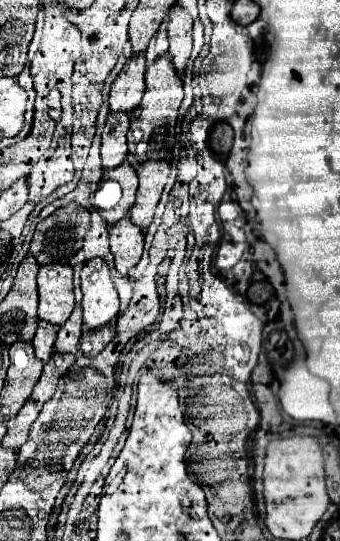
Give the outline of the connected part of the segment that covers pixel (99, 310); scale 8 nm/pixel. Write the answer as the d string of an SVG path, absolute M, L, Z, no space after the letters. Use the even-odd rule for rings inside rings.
M92 258L90 262L86 262L80 272L80 280L84 294L84 326L88 330L96 330L110 324L118 314L120 302L106 262L102 258Z

